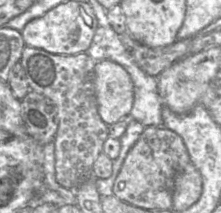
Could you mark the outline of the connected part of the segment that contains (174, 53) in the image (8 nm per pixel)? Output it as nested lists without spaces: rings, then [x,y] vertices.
[[[191,39],[176,40],[165,47],[151,48],[135,44],[129,52],[136,64],[147,74],[158,77],[166,68],[189,53]]]

